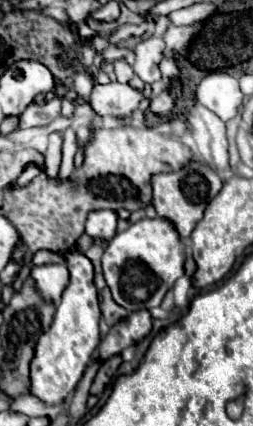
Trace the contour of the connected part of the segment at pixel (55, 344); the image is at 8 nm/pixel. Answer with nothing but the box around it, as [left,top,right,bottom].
[30,251,100,405]

